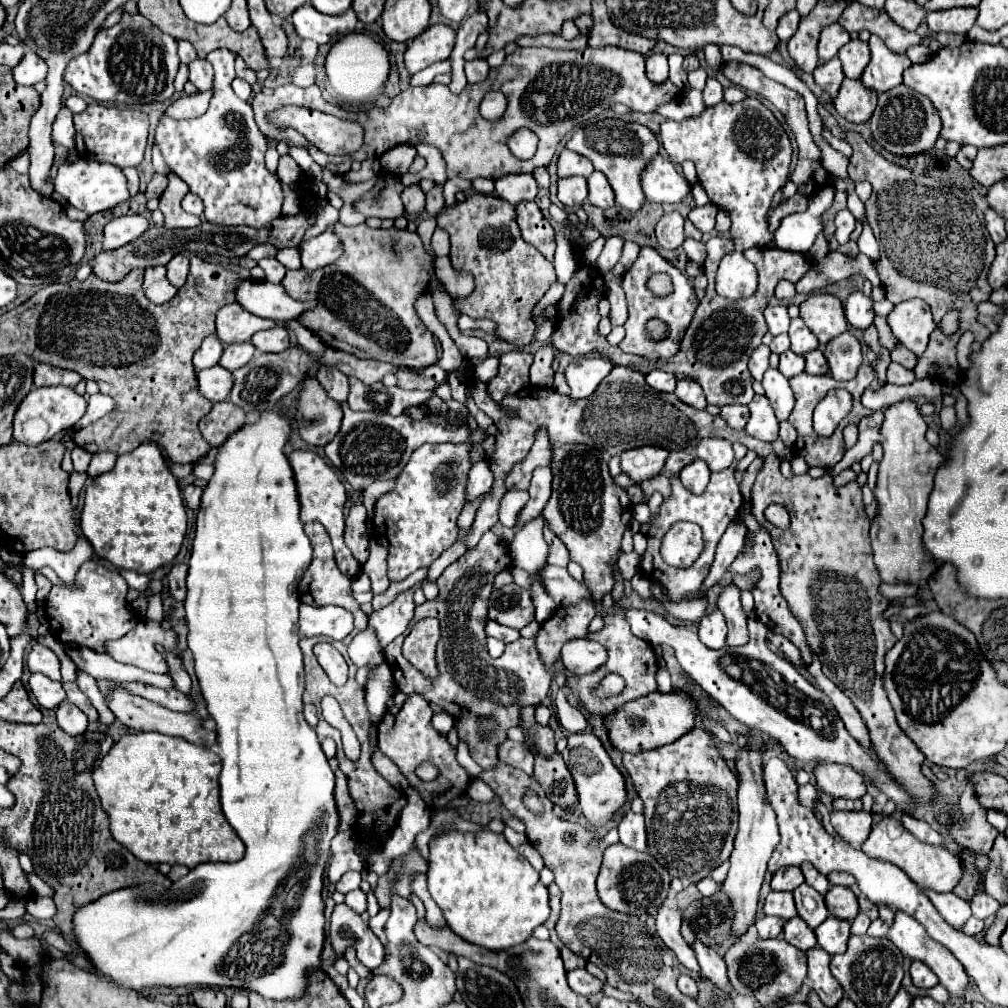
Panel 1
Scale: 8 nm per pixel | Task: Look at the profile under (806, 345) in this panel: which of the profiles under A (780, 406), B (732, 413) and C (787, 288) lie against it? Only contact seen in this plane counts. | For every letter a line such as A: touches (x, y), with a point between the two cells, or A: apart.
A: apart
B: apart
C: apart

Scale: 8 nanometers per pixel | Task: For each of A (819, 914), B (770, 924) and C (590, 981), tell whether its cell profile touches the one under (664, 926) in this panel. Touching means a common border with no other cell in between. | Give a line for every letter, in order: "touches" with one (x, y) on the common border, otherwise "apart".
A: apart
B: apart
C: apart

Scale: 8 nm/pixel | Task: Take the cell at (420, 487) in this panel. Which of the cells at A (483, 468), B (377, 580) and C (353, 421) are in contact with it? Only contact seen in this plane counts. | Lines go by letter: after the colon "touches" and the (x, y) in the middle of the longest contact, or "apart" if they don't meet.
A: touches (466, 483)
B: touches (386, 557)
C: touches (427, 443)

